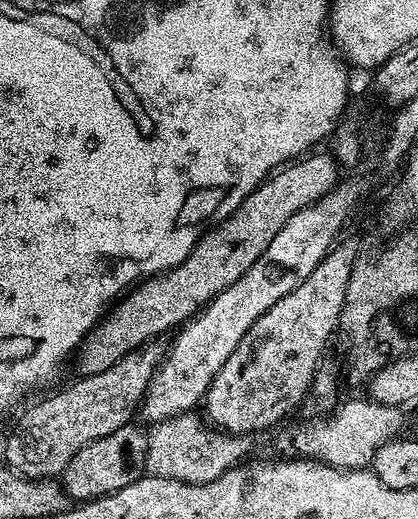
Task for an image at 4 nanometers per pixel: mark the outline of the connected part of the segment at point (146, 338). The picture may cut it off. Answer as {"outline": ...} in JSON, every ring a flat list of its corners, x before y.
{"outline":[[313,152,305,155,291,163,283,166,279,171,273,172,268,180,263,181,256,190,239,205,236,210,225,219,218,221,209,228,208,232,201,237,200,241,186,255,182,263,178,263,173,269,168,269,164,273,158,273,154,277,149,277,137,284,131,291,125,292,107,310,106,316,97,321,91,331,84,337,84,342,80,344,78,358,80,357,80,373,89,377,98,371,106,371,106,367,114,367,118,359,122,359,130,351,141,348,145,343,151,342,159,333,164,333,167,329,175,330,184,324,185,321,196,316,209,301,214,300,226,287,238,283,250,267,254,267,254,259,270,247,274,240,274,235,286,227,290,215,302,211,308,205,314,204,318,199,322,199,331,189,335,189,338,184,336,169,338,162,331,152]]}

